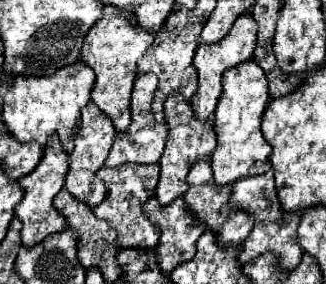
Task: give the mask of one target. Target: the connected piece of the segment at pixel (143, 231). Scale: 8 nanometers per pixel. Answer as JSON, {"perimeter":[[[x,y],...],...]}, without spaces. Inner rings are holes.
{"perimeter":[[[120,165],[120,169],[108,169],[102,167],[98,171],[98,177],[104,181],[106,185],[106,199],[94,207],[94,215],[98,219],[110,219],[114,229],[118,231],[118,245],[120,249],[126,247],[138,247],[138,249],[154,249],[154,245],[160,239],[160,229],[156,229],[156,225],[152,225],[152,221],[148,221],[144,217],[142,205],[152,197],[156,185],[158,185],[158,177],[160,177],[160,165]]]}

